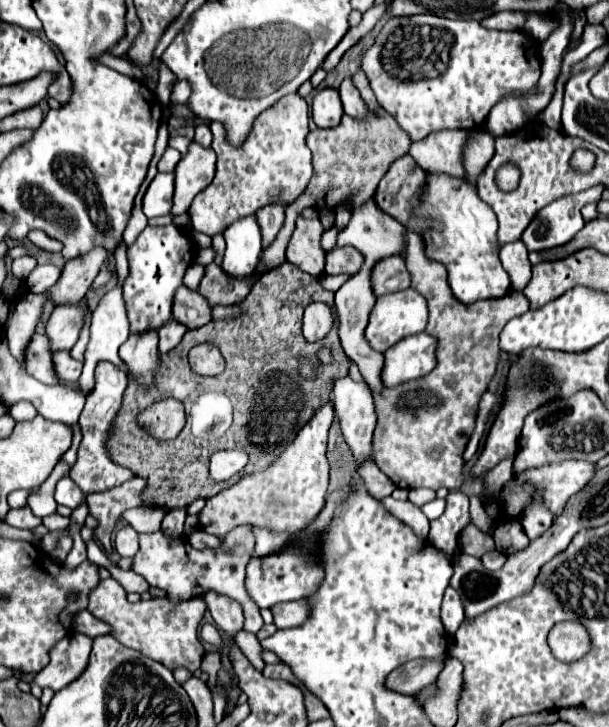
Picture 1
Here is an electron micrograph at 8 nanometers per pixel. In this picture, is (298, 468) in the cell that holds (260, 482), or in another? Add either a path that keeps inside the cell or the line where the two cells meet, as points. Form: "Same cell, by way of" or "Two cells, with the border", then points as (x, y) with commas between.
Same cell, by way of (281, 481)

